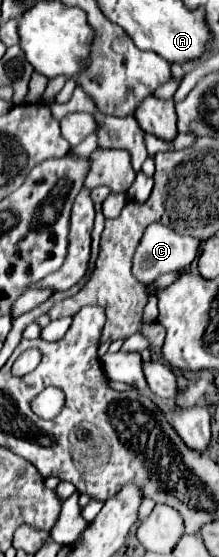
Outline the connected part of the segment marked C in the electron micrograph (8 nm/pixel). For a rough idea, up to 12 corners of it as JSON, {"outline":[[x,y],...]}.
{"outline":[[153,223],[135,252],[133,274],[151,284],[185,270],[201,240]]}

